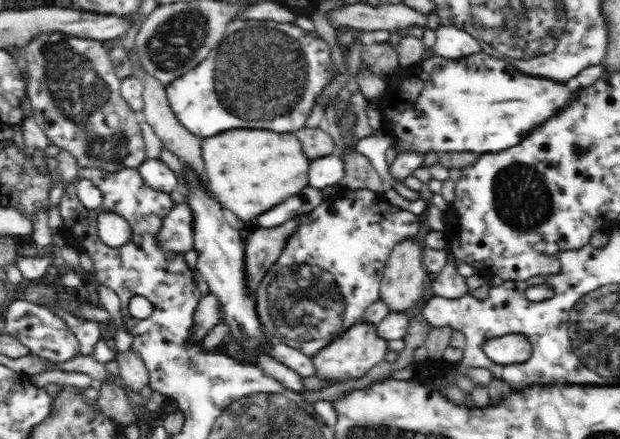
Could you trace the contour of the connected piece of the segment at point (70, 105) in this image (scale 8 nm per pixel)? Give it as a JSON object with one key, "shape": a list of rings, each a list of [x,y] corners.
{"shape":[[[62,32],[36,35],[21,47],[29,75],[27,97],[33,107],[35,122],[48,136],[52,149],[70,152],[80,168],[100,167],[100,170],[115,174],[121,169],[137,168],[147,159],[136,113],[121,96],[121,79],[114,74],[108,52],[100,40]]]}

